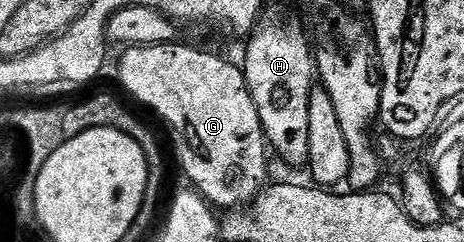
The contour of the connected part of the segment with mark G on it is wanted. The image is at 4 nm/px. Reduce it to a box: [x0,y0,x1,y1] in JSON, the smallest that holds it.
[121,44,271,211]

